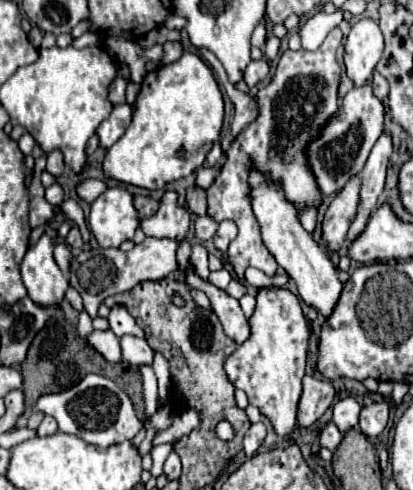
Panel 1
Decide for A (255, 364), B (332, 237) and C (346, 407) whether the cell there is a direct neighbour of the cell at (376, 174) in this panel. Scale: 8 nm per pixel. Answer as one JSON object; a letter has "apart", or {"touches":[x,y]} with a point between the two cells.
{"A":"apart","B":{"touches":[357,207]},"C":"apart"}

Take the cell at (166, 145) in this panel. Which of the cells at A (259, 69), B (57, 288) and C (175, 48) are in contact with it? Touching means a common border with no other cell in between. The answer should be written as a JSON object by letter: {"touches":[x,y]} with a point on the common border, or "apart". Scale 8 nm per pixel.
{"A":"apart","B":"apart","C":{"touches":[174,60]}}

